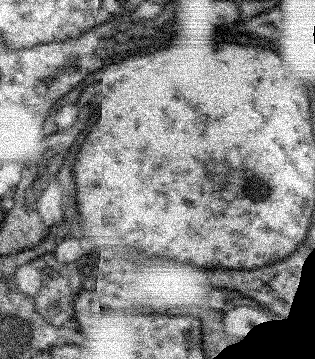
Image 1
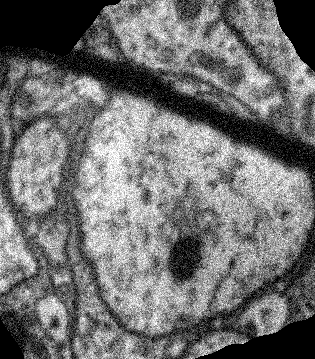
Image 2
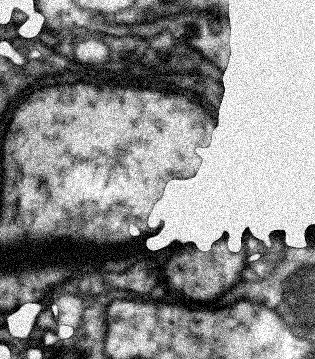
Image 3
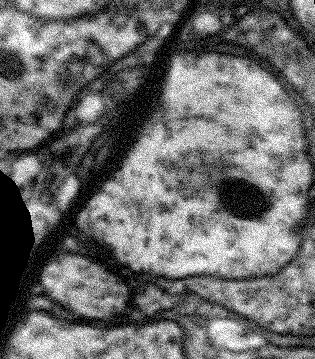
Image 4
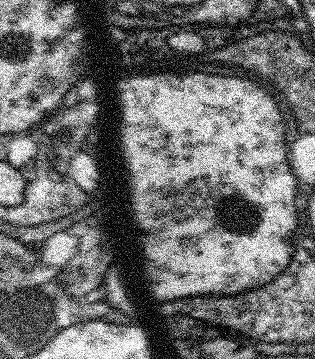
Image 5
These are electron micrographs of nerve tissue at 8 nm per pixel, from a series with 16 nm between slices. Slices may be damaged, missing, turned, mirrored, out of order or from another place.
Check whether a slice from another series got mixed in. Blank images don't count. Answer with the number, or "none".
none

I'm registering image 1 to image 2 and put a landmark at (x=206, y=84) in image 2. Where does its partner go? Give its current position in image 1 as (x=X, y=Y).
(x=71, y=92)

